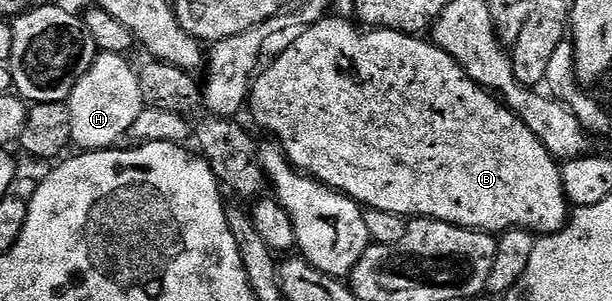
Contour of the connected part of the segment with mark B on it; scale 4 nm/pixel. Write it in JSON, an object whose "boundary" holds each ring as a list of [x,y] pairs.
{"boundary":[[[330,19],[317,20],[303,31],[306,32],[303,36],[298,36],[295,40],[293,37],[286,47],[277,53],[276,58],[271,59],[274,61],[271,62],[270,69],[266,73],[263,71],[250,89],[248,108],[254,111],[255,122],[260,127],[274,132],[273,139],[281,144],[286,159],[295,168],[305,172],[307,176],[313,176],[334,191],[351,196],[367,209],[394,212],[403,218],[443,220],[449,224],[459,224],[462,228],[476,228],[480,232],[491,234],[503,234],[510,229],[525,229],[533,234],[549,234],[558,232],[566,226],[568,201],[564,194],[559,161],[550,155],[549,150],[538,141],[536,134],[532,134],[530,127],[520,117],[515,116],[505,103],[495,99],[481,84],[470,80],[466,71],[449,54],[421,35],[387,28],[365,28],[353,19]]]}

